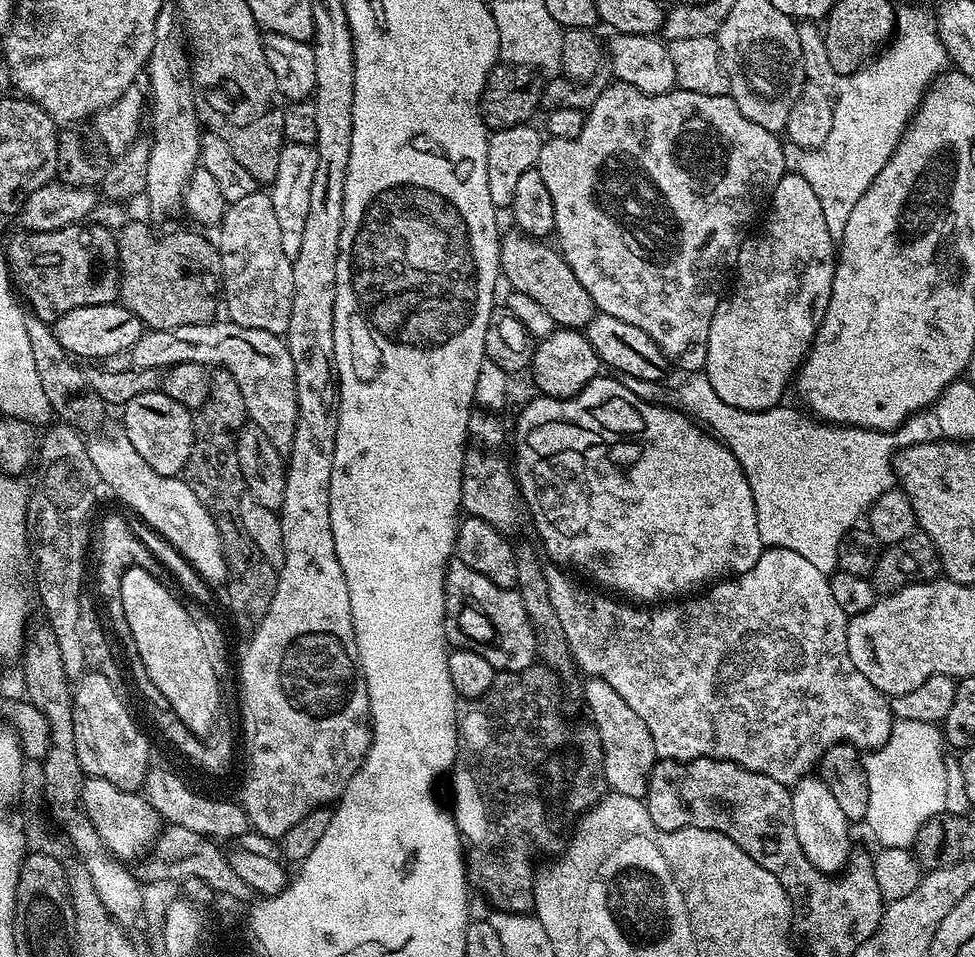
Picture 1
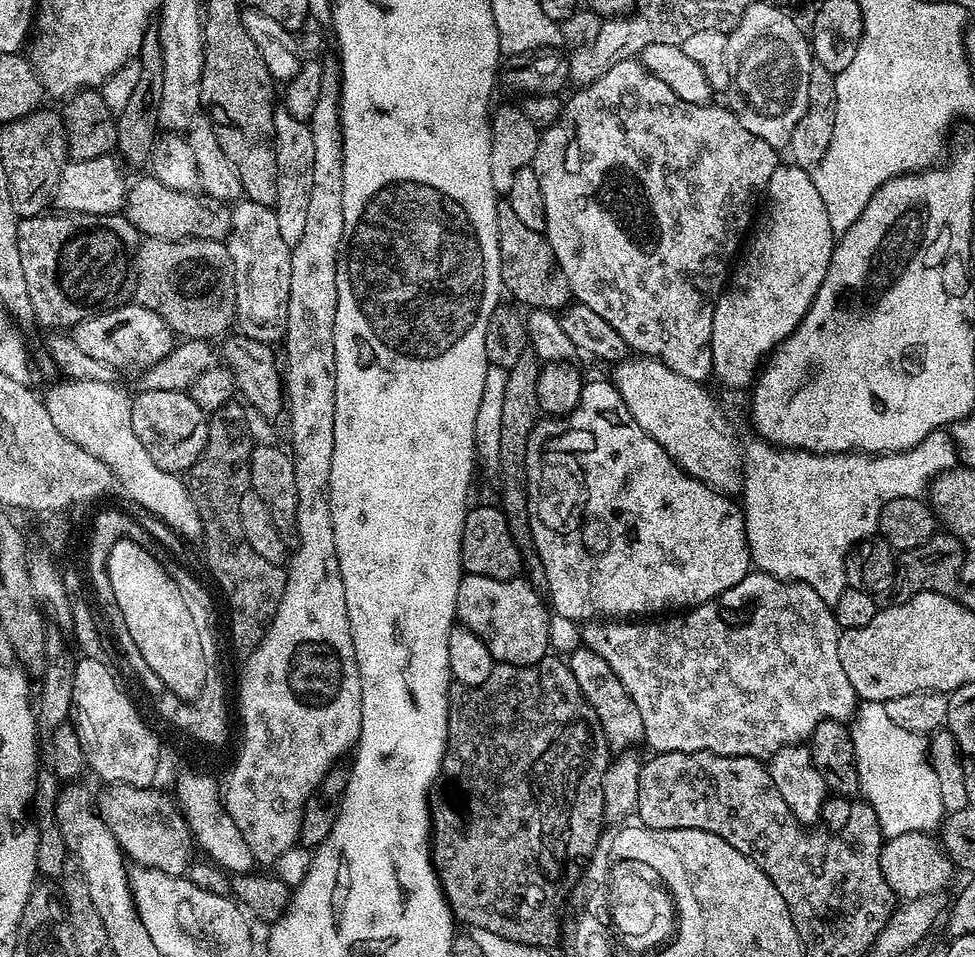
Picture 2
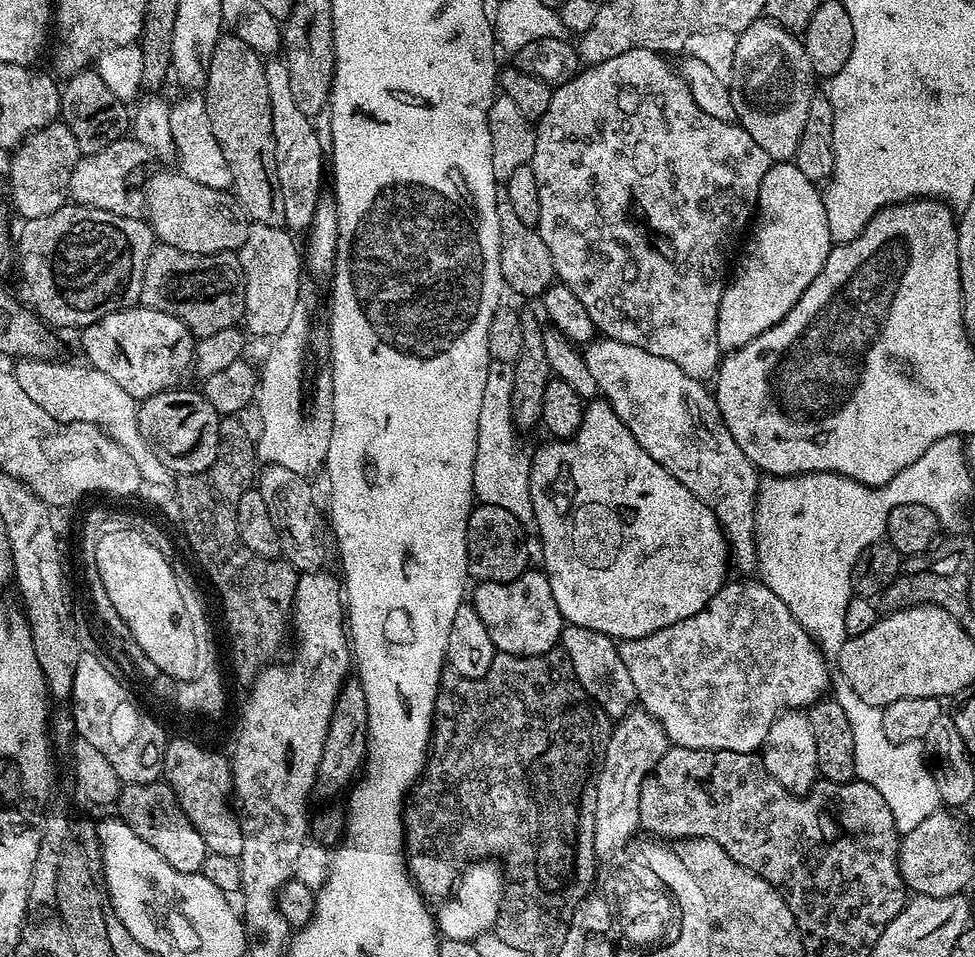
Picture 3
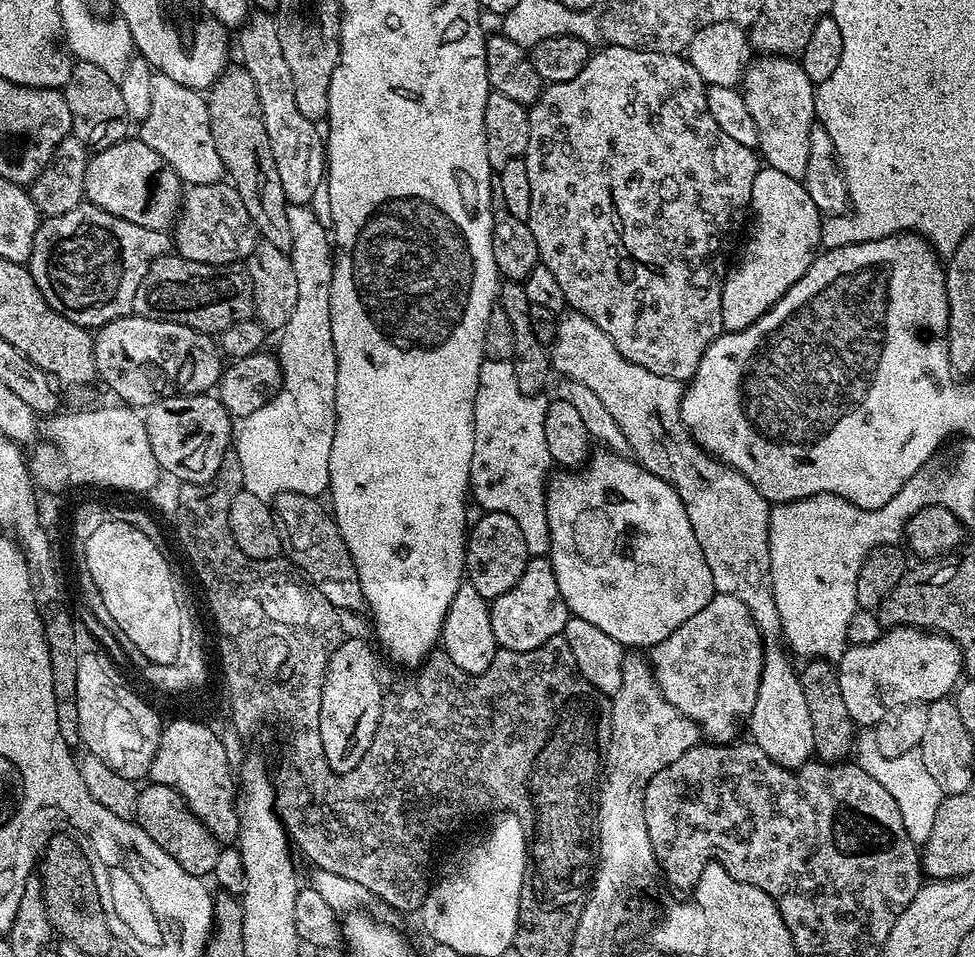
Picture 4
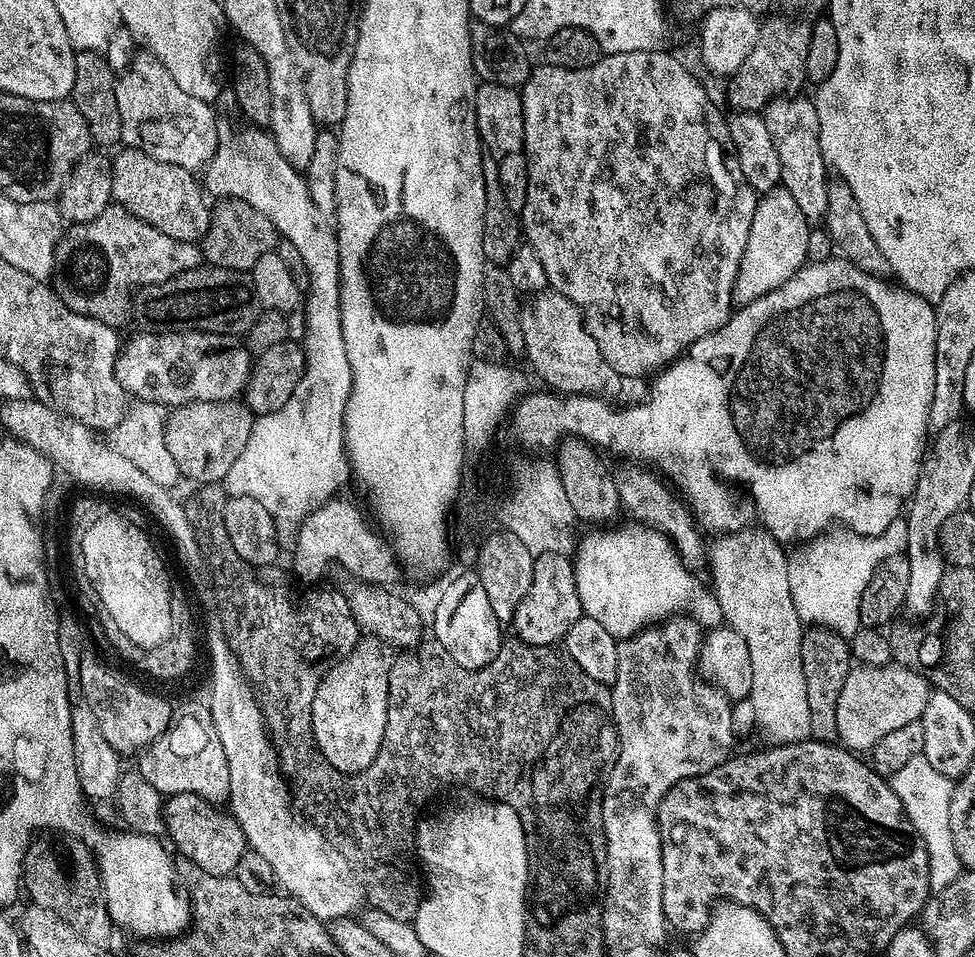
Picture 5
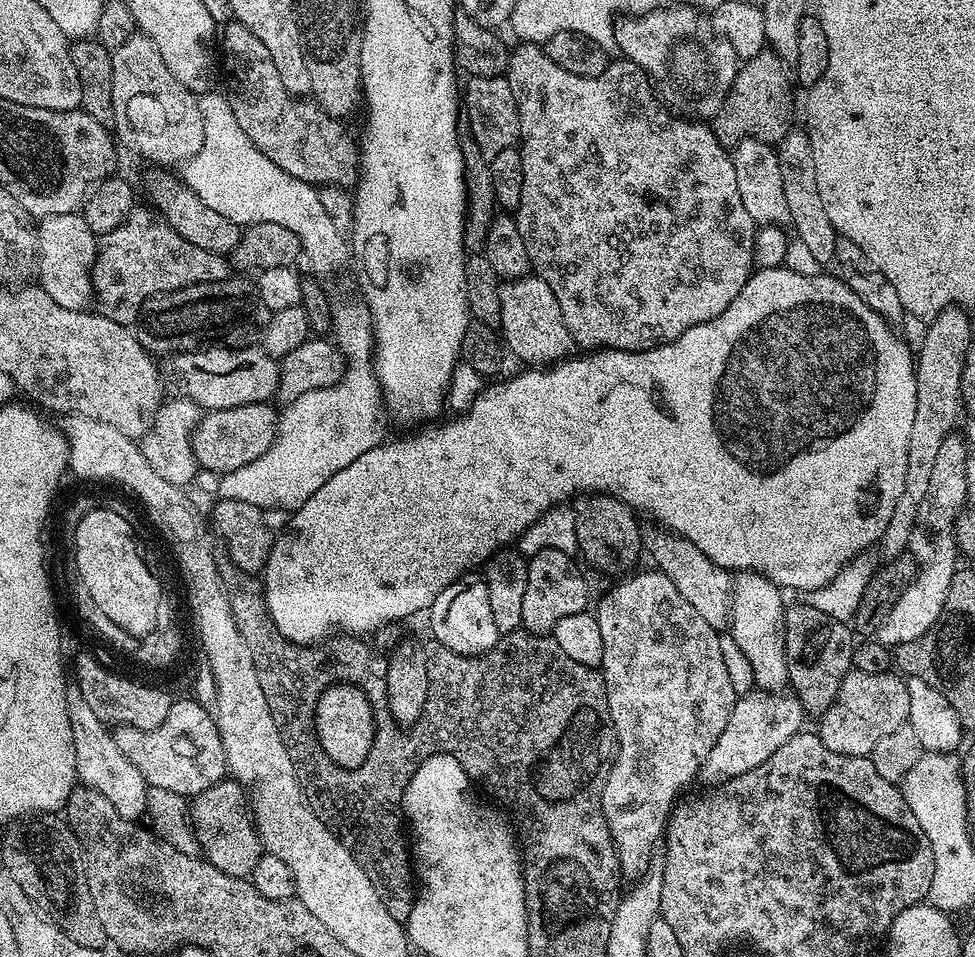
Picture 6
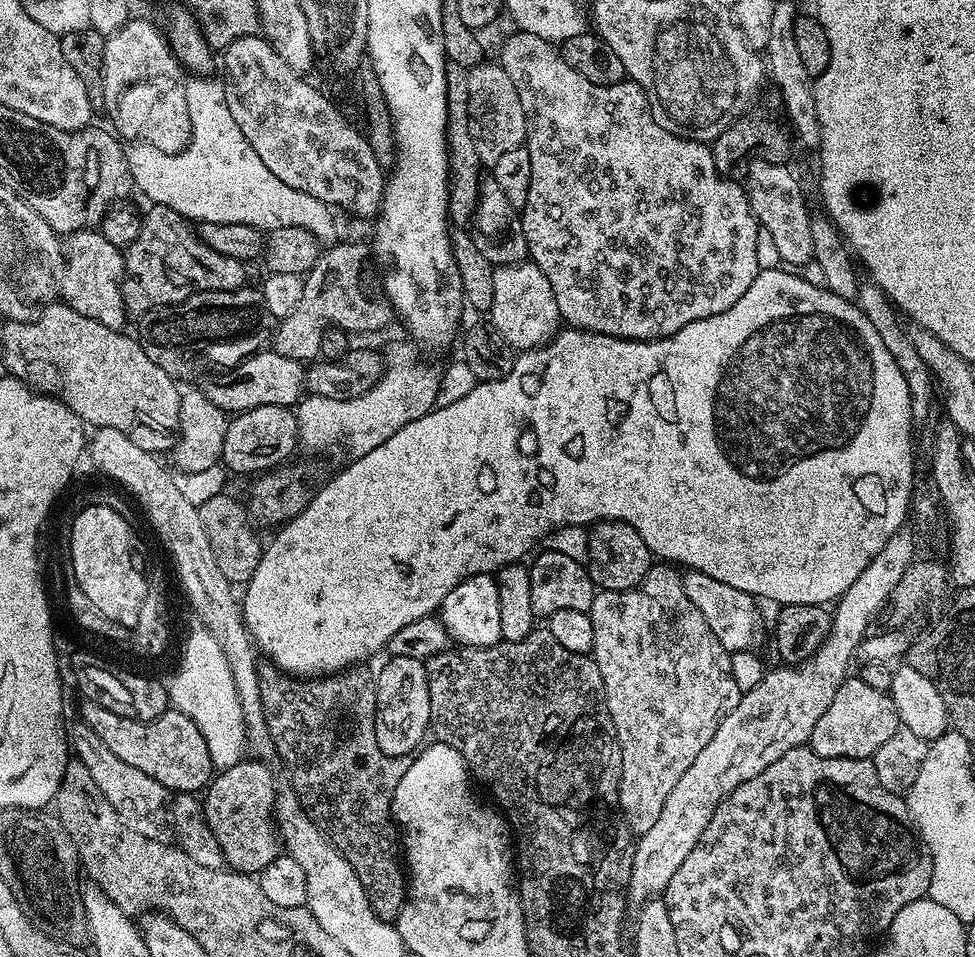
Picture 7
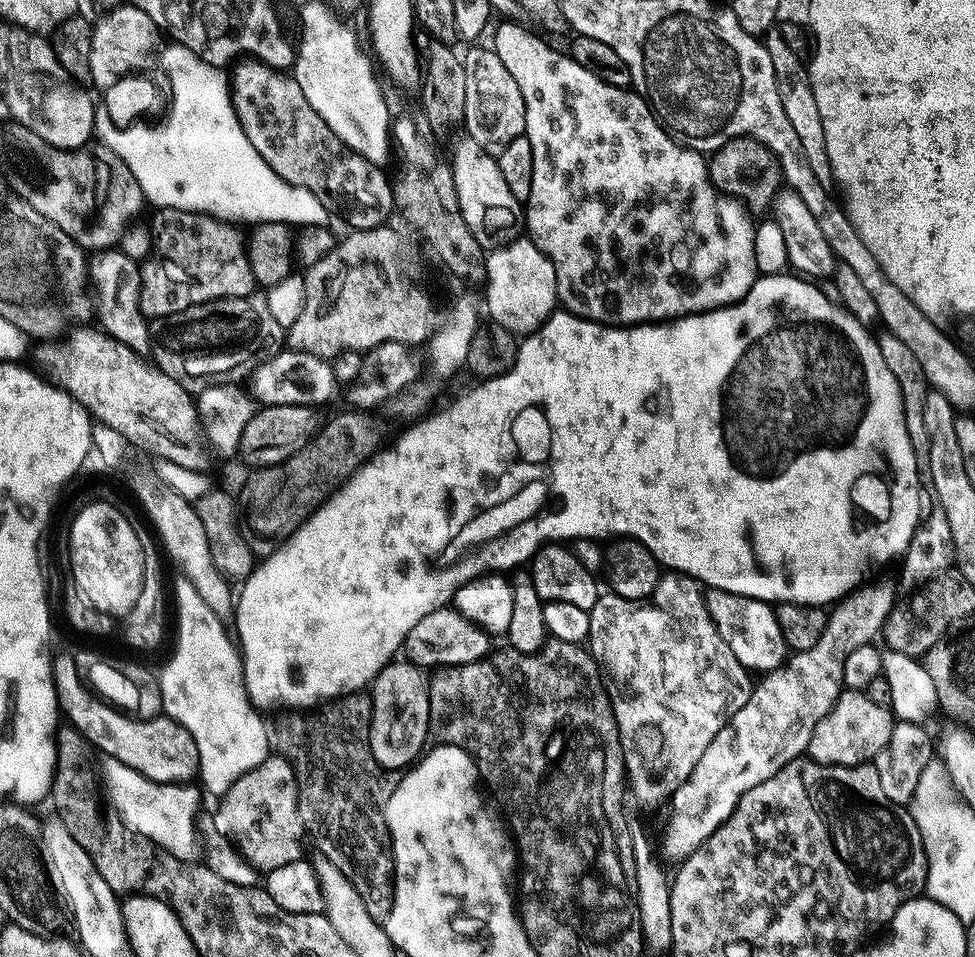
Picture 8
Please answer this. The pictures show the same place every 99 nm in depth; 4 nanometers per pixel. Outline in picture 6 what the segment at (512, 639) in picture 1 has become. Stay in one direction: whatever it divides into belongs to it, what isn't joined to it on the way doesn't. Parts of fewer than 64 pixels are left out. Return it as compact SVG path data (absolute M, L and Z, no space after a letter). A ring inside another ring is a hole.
M542 550L531 553L528 560L528 581L526 598L523 599L523 627L532 634L548 634L570 614L585 611L588 605L588 584L580 573L581 565L572 561L573 557L562 550Z

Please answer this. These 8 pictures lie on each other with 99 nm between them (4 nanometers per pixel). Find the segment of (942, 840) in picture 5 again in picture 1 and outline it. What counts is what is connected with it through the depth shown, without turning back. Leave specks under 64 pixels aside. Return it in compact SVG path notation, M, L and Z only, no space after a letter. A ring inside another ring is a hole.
M896 720L888 741L863 757L866 782L870 786L870 806L863 823L868 824L880 848L911 849L920 827L944 811L945 759L946 741L937 725L905 720Z

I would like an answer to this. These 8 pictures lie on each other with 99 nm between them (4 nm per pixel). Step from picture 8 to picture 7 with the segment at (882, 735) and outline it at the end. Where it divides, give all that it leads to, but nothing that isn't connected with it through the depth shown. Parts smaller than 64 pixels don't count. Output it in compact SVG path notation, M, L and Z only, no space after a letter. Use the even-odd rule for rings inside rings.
M849 678L838 686L838 694L834 694L834 702L830 702L826 714L818 718L810 747L822 758L845 756L851 760L867 760L876 755L878 746L882 746L882 742L886 742L899 727L900 715L888 692L874 690L858 678Z

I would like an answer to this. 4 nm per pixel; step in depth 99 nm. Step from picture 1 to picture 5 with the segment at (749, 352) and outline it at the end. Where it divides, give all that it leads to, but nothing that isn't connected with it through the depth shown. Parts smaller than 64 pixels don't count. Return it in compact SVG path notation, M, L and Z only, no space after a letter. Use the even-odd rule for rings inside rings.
M777 186L759 197L746 250L740 259L740 269L734 282L733 305L747 306L763 301L768 293L781 288L805 267L809 259L808 227L810 221L800 209L800 203L783 186Z

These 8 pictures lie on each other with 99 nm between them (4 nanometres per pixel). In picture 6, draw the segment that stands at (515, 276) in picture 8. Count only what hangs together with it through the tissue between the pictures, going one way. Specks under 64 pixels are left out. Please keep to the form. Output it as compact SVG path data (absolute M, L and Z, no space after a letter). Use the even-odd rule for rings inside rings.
M521 275L501 283L499 295L501 298L498 315L499 331L507 351L512 352L520 360L525 360L528 366L551 366L567 357L574 347L574 341L566 330L562 310L558 306L558 298L554 298L554 290L546 286L539 275Z

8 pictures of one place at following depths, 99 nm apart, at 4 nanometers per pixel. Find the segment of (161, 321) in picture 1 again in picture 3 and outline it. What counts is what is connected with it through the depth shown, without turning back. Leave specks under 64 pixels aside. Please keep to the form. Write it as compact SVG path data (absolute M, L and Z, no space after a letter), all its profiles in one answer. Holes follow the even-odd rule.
M157 243L146 262L140 304L178 318L196 338L235 328L244 318L244 271L240 257L236 252L190 254Z

